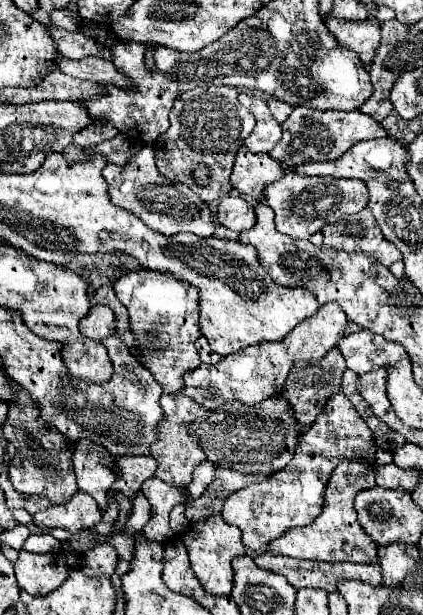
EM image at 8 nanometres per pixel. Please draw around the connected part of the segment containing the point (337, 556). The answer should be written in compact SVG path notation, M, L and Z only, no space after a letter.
M349 462L339 464L327 484L325 490L325 504L323 512L317 516L317 520L305 528L289 530L281 540L273 540L269 550L281 552L293 558L313 558L313 560L329 560L329 562L361 562L371 564L378 560L378 544L375 543L357 522L357 512L353 508L353 500L359 492L369 490L375 486L375 472L373 466L361 464L361 462Z

